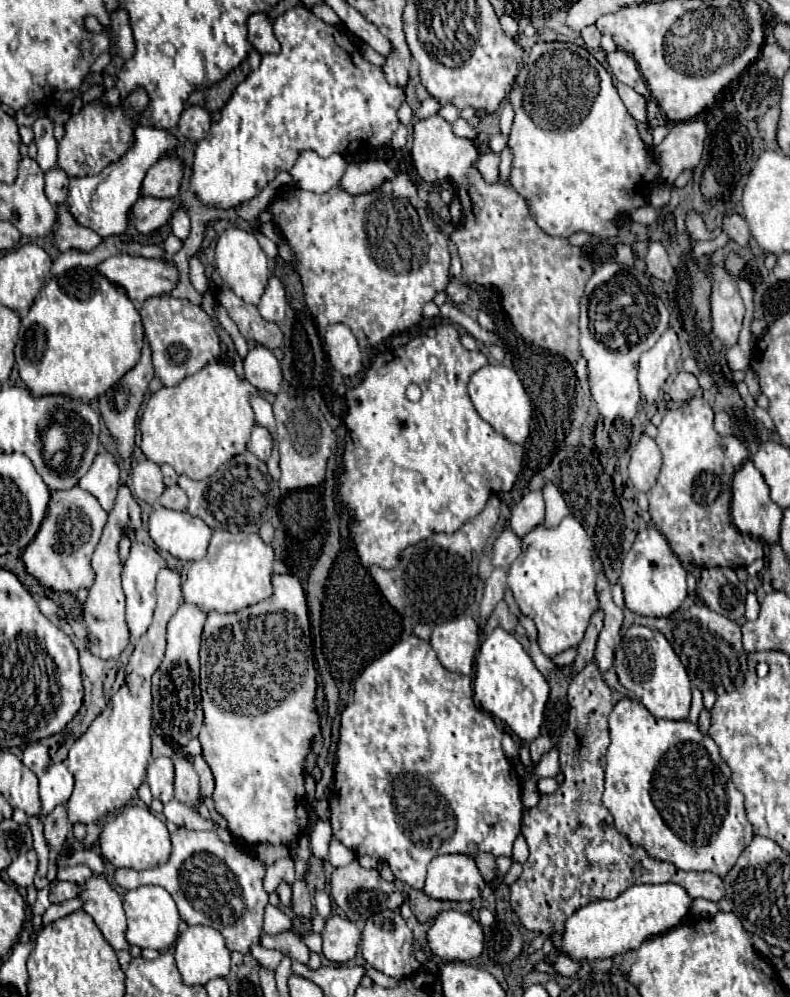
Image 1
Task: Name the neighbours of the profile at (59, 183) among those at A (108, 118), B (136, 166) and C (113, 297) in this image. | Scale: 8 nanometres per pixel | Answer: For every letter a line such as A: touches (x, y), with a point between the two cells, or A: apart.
A: touches (62, 170)
B: touches (67, 190)
C: apart

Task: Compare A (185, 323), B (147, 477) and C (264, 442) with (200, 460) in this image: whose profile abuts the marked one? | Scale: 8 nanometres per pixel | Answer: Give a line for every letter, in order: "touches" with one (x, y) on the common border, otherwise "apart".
A: touches (194, 373)
B: touches (153, 461)
C: touches (250, 437)

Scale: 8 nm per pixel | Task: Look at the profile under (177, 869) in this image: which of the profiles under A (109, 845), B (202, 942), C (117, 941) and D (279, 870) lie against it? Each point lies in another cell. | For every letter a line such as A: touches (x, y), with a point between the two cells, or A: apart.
A: touches (152, 867)
B: touches (217, 931)
C: touches (113, 884)
D: touches (263, 884)

